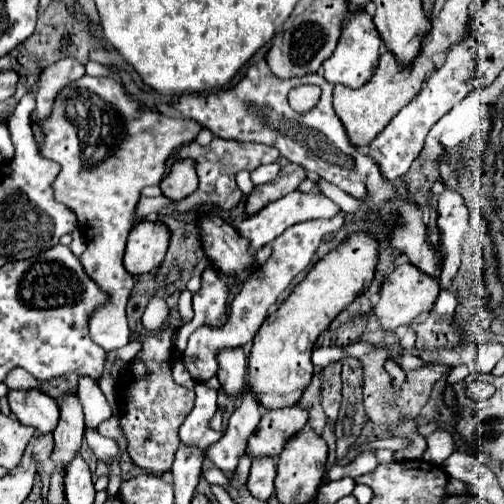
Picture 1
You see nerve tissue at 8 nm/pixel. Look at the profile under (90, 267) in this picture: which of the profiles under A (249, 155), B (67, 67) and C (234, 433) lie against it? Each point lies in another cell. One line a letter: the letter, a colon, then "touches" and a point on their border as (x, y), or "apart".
A: touches (135, 209)
B: touches (52, 107)
C: apart

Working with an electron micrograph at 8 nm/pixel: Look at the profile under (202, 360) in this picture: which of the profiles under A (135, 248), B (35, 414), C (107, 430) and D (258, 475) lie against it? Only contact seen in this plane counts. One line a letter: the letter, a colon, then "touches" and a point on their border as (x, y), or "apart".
A: apart
B: apart
C: apart
D: apart

